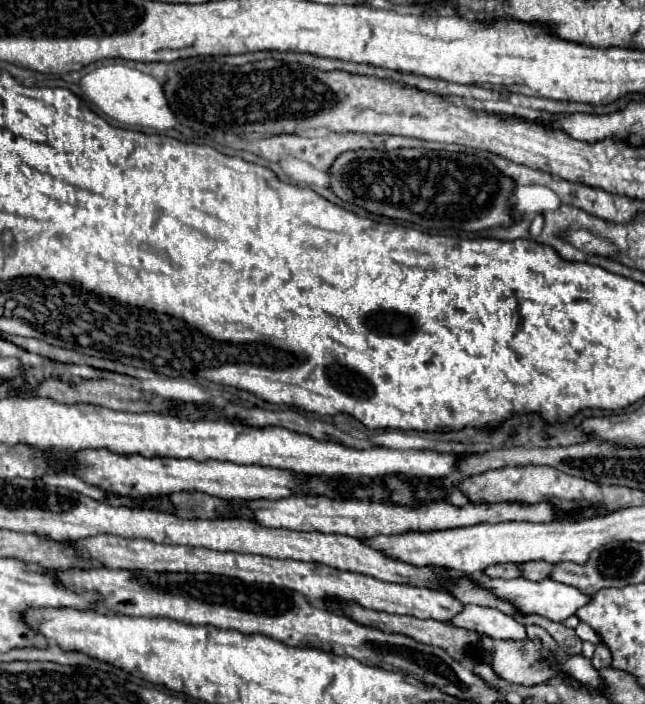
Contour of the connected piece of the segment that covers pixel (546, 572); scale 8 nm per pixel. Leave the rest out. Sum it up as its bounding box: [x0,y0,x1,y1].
[518,561,552,581]

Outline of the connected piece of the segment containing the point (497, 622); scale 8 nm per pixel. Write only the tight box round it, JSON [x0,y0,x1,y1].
[452,605,528,641]

